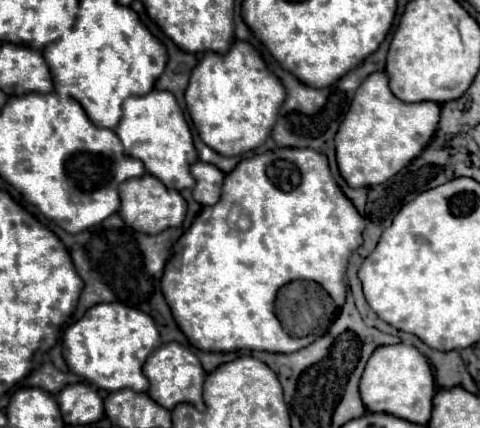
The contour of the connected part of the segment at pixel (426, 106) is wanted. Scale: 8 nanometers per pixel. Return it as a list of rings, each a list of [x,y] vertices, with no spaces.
[[[386,72],[370,74],[350,104],[346,120],[336,132],[336,158],[342,178],[350,188],[376,186],[398,174],[432,140],[440,120],[440,106],[434,102],[406,104],[388,86]]]

